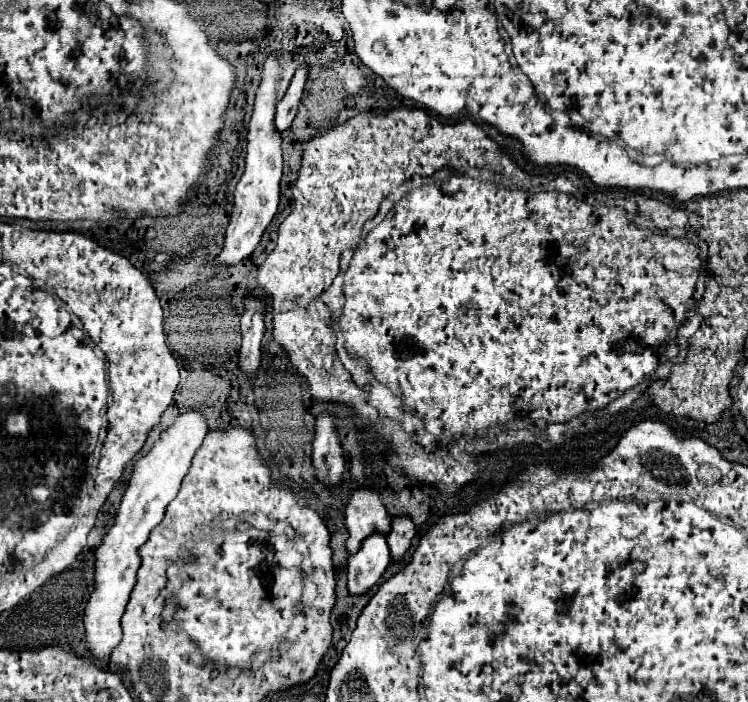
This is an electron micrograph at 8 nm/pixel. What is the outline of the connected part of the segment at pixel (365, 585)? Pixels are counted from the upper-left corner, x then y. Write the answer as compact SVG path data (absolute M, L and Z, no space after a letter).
M371 535L363 541L359 553L349 557L347 563L347 589L349 595L361 597L371 591L383 577L389 565L389 547L385 535Z

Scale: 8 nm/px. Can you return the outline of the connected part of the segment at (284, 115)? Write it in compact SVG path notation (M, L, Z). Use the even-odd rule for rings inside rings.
M301 65L301 67L297 69L297 73L295 73L295 77L293 77L289 89L287 89L287 93L285 93L285 97L277 103L275 127L277 127L277 131L281 131L281 133L291 127L291 121L293 121L293 117L295 117L295 113L297 113L297 107L299 107L299 99L301 99L301 95L303 95L303 85L305 85L305 81L307 81L307 73L309 73L307 65Z

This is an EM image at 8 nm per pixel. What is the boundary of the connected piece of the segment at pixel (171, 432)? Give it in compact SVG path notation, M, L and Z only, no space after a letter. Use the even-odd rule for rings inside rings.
M187 411L177 417L177 421L155 441L149 455L141 457L135 463L133 477L123 495L119 513L115 517L115 525L107 531L103 545L97 547L97 563L95 563L95 591L85 607L85 633L87 647L97 655L107 659L115 645L121 641L121 625L119 619L127 607L129 593L135 585L135 575L141 565L139 547L149 539L153 527L157 527L163 519L165 507L177 495L179 485L185 473L191 467L191 459L195 451L201 447L207 435L205 417L199 411Z

